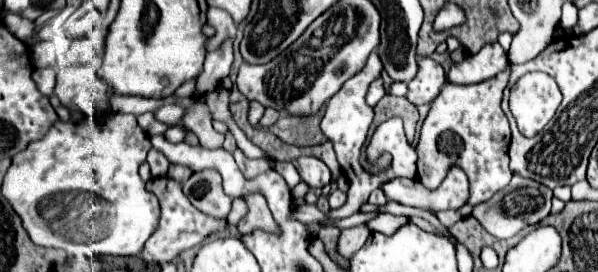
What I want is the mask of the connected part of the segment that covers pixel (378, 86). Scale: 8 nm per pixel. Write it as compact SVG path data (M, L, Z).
M376 78L372 84L370 84L370 92L372 92L372 100L368 100L370 106L376 106L376 102L386 94L384 90L384 80L382 78Z

